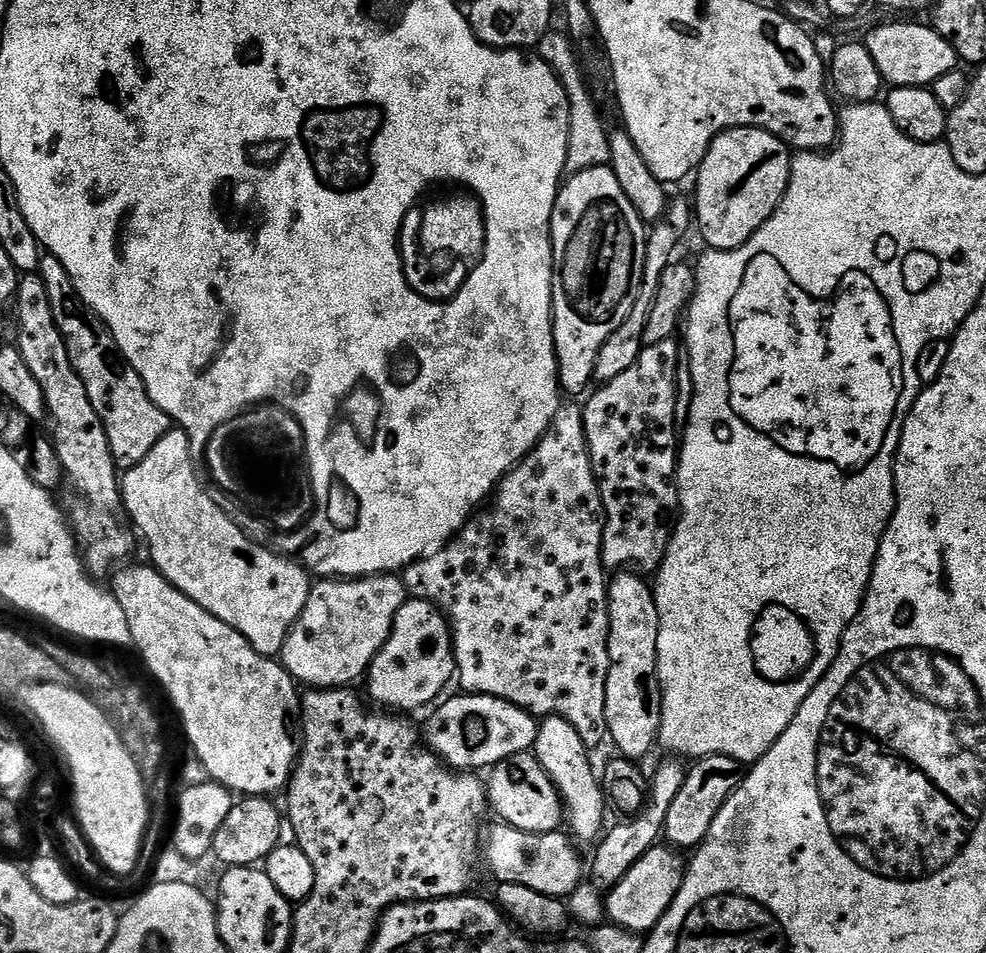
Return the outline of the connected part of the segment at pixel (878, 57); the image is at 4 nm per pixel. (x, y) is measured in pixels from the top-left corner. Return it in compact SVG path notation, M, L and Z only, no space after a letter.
M927 23L924 24L880 24L866 38L871 58L880 71L880 76L889 85L901 88L931 86L942 74L957 71L958 61L954 46L942 38Z

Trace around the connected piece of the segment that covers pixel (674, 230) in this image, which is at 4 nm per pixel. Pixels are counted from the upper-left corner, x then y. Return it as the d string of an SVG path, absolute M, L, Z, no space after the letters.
M673 199L669 203L668 211L664 213L664 218L651 225L646 242L646 262L642 274L642 286L638 286L638 298L630 314L626 314L626 322L622 322L622 326L618 326L618 330L614 330L614 334L610 334L610 338L606 338L606 342L602 342L598 350L598 358L594 362L594 380L597 385L608 384L614 378L618 378L618 374L626 374L626 370L634 366L638 354L645 348L642 342L642 330L646 326L646 318L650 318L650 306L654 306L654 294L658 294L658 282L670 261L675 257L672 255L675 254L676 247L680 244L680 235L688 227L691 229L693 224L693 205L689 201L687 204L684 200Z

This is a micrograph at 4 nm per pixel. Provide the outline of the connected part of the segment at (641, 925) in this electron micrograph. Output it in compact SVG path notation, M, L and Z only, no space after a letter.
M668 846L652 848L611 889L606 896L606 916L611 923L617 924L637 934L647 934L655 928L656 923L666 914L666 910L674 902L678 890L684 881L686 860L679 851Z

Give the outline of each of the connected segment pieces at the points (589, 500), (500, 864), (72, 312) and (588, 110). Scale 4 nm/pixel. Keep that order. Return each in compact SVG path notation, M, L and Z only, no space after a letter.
M564 402L561 403L558 414L554 414L547 434L536 443L536 449L501 480L487 507L477 511L464 525L464 529L444 547L430 553L423 560L414 561L402 572L405 589L413 597L428 600L444 613L448 627L452 630L452 651L456 657L458 684L460 680L461 686L464 687L461 689L465 693L484 694L495 689L492 688L495 684L516 684L516 689L510 693L512 703L517 704L519 708L527 708L537 718L545 716L566 718L566 722L570 722L570 726L578 730L582 742L589 750L596 750L600 743L608 740L606 678L610 670L608 653L610 618L608 617L608 580L604 559L600 557L603 545L604 507L596 485L596 476L592 473L592 459L588 457L588 439L584 433L584 410L579 403L576 405Z
M497 823L497 828L487 829L486 843L482 848L482 860L488 863L492 876L500 884L521 884L538 890L538 894L567 898L585 879L586 864L576 853L577 845L571 835L563 831L534 834L510 828L507 824Z
M44 254L40 258L38 274L42 282L46 282L50 310L54 310L58 334L62 334L62 342L66 342L66 354L70 354L70 362L78 378L82 378L82 386L86 386L90 406L94 406L98 418L102 418L117 469L138 466L138 462L142 462L142 458L146 458L146 454L150 454L150 450L154 450L154 446L158 446L158 442L162 442L164 435L174 427L172 419L150 398L142 378L121 356L102 318L84 305L70 274L66 274L66 266L62 266L58 258Z
M549 30L536 47L537 55L546 61L558 74L563 89L566 90L567 102L570 103L570 133L567 143L565 173L572 175L584 169L605 167L609 160L609 131L606 130L596 108L596 104L586 86L584 74L573 47L570 36L563 31Z

